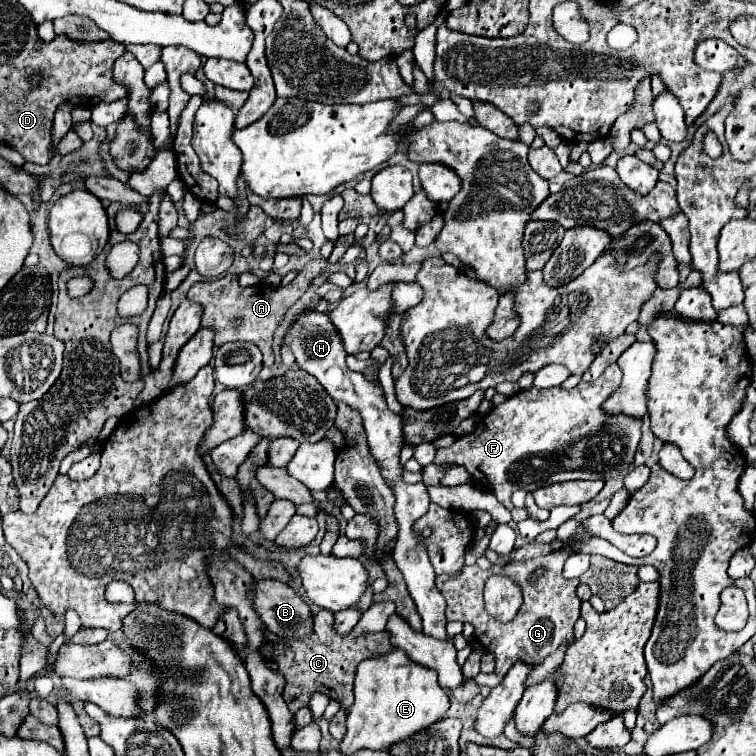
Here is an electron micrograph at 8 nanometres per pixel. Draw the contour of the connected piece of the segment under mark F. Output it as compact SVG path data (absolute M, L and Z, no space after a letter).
M612 363L600 379L578 383L574 389L528 389L492 407L480 425L454 445L440 449L434 463L464 465L472 479L490 489L510 509L515 522L527 519L523 509L513 509L510 495L516 489L536 491L538 487L572 479L614 479L624 477L634 463L642 437L640 417L606 415L602 403L620 387L622 371Z

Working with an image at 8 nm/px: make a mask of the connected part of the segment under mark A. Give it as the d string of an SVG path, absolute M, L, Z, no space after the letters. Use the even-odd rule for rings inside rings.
M316 259L312 263L308 263L304 267L304 271L288 285L284 287L270 287L266 283L258 283L254 287L242 287L238 283L236 273L226 273L214 281L198 281L190 287L188 291L188 301L200 303L204 307L204 315L202 315L202 327L214 327L216 335L214 345L220 347L222 344L231 341L254 341L263 355L263 366L270 366L274 361L274 353L272 353L272 335L274 329L278 327L278 323L282 321L282 315L288 311L288 307L302 297L304 289L308 287L308 283L312 281L312 277L316 277L318 273L322 273L326 269L326 261L324 259ZM240 317L242 325L236 329L232 327L232 319Z

